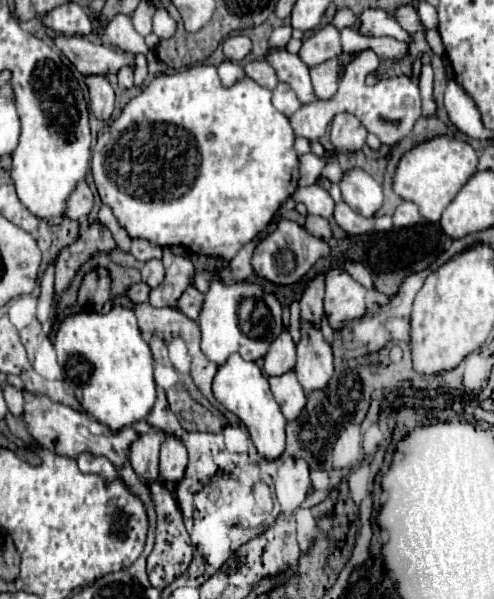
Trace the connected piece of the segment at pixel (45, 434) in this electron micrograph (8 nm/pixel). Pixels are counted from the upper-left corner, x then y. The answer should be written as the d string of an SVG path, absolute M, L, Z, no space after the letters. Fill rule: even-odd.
M25 392L23 396L25 396L27 428L33 434L33 438L49 452L57 452L59 456L69 456L73 460L77 460L79 454L89 452L93 456L109 458L117 468L121 468L121 464L125 464L125 460L129 460L129 444L133 444L133 440L137 440L137 436L139 436L139 432L135 428L129 426L129 428L121 430L119 434L113 434L109 428L105 428L103 424L99 424L85 412L79 412L79 410L73 410L59 402L53 402L47 396L33 396L29 392Z

